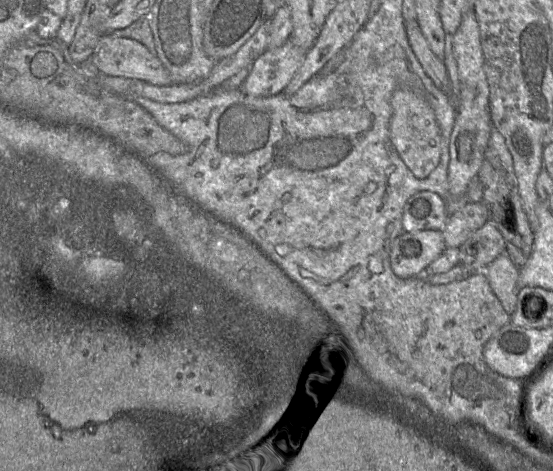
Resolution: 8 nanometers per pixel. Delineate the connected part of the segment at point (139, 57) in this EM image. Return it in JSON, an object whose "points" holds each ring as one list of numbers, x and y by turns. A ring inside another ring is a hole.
{"points":[[103,34,92,53,92,61,101,66,99,71,105,75,126,75,128,79,142,80,157,86,172,83,170,73,156,54,130,38]]}

